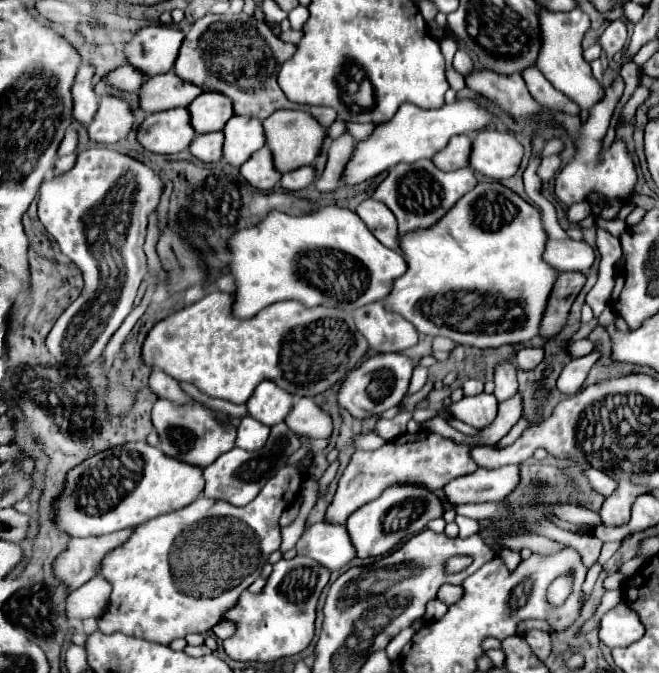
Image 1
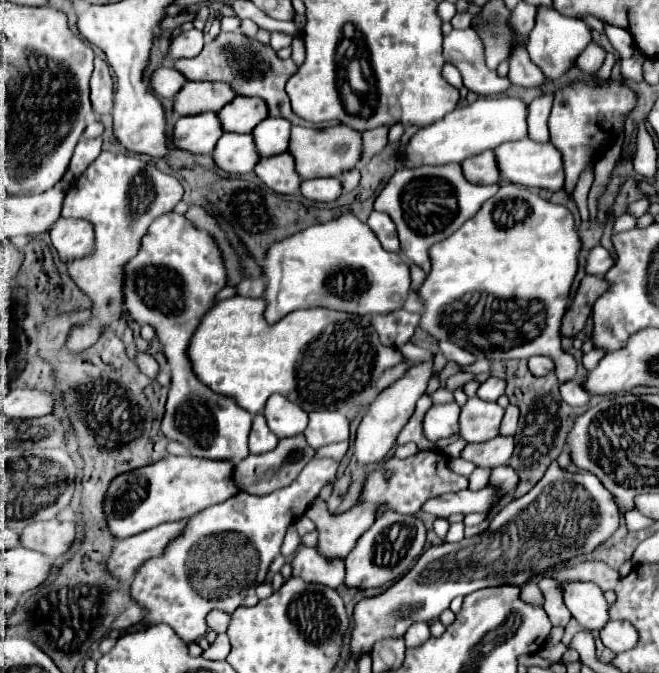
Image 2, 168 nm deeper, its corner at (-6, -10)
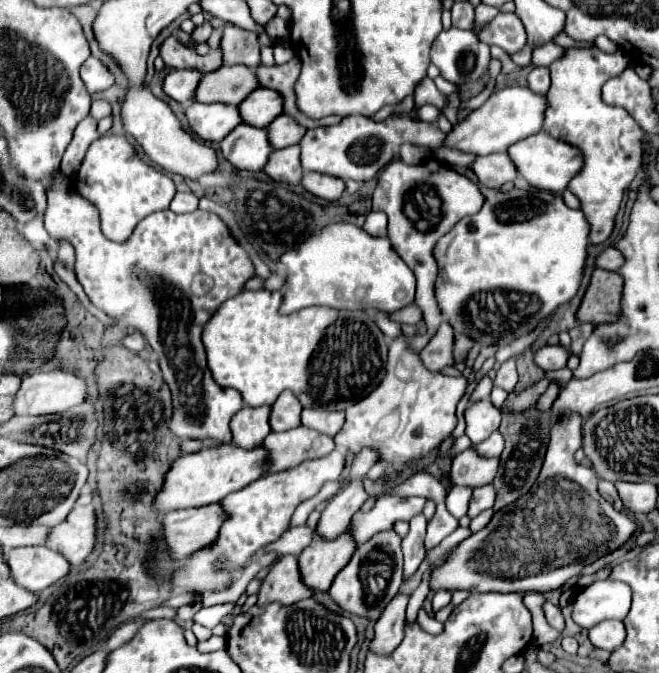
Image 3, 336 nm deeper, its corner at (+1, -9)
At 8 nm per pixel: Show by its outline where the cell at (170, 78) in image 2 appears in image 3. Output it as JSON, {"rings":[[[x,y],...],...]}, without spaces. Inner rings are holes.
{"rings":[[[171,69],[163,81],[163,91],[179,101],[179,103],[187,103],[187,101],[193,101],[193,95],[195,95],[195,87],[201,79],[201,73],[199,71],[193,71],[193,69]]]}

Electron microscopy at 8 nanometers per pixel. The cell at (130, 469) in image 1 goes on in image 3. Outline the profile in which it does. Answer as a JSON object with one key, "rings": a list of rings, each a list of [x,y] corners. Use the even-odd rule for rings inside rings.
{"rings":[[[235,445],[229,447],[205,447],[197,453],[181,453],[165,473],[165,481],[153,499],[153,511],[167,513],[175,509],[191,509],[203,507],[209,503],[221,501],[225,495],[243,489],[251,481],[259,479],[265,471],[265,449],[241,449]]]}

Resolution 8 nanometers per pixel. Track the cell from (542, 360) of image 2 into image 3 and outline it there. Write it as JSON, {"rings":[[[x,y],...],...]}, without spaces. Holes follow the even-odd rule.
{"rings":[[[545,345],[535,353],[535,363],[543,371],[563,369],[567,365],[567,359],[569,359],[569,351],[563,349],[561,345]]]}

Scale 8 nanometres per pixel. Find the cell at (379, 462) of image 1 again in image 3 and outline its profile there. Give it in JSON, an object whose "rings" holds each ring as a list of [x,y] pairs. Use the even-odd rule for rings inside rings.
{"rings":[[[349,529],[335,539],[325,539],[315,531],[311,545],[299,555],[299,567],[305,585],[313,587],[315,591],[327,591],[333,577],[351,559],[355,547],[357,543],[353,535],[349,535]]]}

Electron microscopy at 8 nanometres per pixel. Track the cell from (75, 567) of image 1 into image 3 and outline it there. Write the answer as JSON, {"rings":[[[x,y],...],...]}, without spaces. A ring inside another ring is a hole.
{"rings":[[[219,503],[167,513],[161,521],[161,533],[169,557],[183,559],[201,547],[209,547],[217,537],[221,519]]]}

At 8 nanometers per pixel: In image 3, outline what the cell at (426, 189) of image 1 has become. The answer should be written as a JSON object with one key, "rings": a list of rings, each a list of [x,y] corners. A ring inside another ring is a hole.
{"rings":[[[427,159],[419,165],[407,165],[403,161],[389,163],[373,191],[373,211],[383,211],[389,217],[389,241],[399,257],[409,265],[417,279],[417,295],[415,303],[423,311],[423,319],[427,323],[427,333],[416,335],[409,341],[414,352],[420,352],[433,337],[443,317],[437,311],[435,295],[433,295],[433,277],[437,275],[437,263],[431,257],[433,245],[441,235],[445,235],[459,219],[467,215],[475,215],[483,205],[481,189],[475,181],[457,173],[447,163],[437,159]]]}

